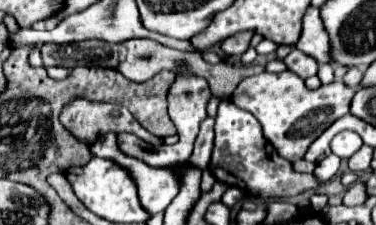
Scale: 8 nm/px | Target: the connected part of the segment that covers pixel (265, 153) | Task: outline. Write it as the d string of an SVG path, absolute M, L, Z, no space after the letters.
M224 99L218 105L216 115L216 137L214 149L208 165L216 181L226 185L240 187L244 193L258 199L282 199L294 197L308 189L320 187L320 181L312 173L296 173L292 163L278 155L278 151L262 135L262 127L248 111L236 107L230 99Z

